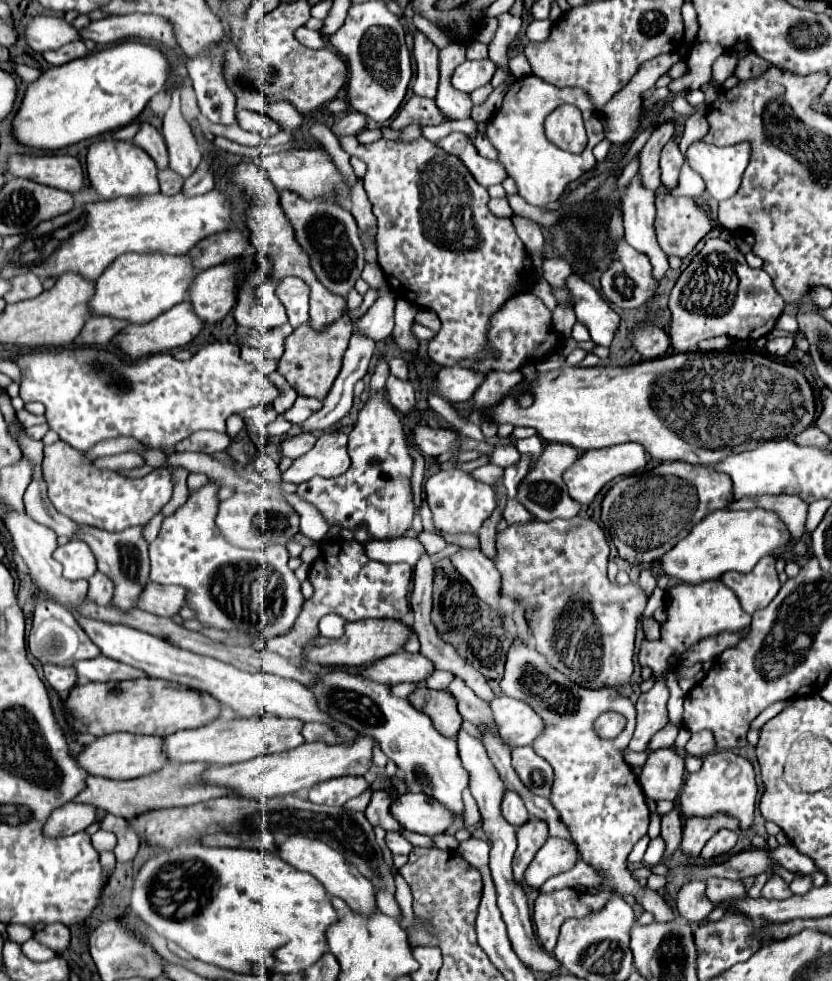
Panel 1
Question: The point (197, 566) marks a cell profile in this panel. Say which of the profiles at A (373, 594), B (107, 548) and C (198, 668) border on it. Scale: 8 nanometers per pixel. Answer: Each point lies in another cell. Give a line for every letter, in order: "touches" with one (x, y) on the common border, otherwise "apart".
A: touches (287, 632)
B: touches (149, 562)
C: apart

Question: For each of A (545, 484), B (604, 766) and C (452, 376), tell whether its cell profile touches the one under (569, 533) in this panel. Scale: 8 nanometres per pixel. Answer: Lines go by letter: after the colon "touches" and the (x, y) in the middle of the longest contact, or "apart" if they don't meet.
A: touches (555, 518)
B: touches (566, 676)
C: apart

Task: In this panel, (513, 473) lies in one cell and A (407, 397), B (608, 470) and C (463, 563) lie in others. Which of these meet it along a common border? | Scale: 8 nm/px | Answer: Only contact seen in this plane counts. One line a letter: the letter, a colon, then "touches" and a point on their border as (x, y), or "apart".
A: apart
B: apart
C: apart

